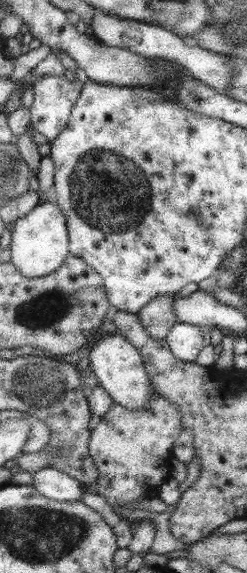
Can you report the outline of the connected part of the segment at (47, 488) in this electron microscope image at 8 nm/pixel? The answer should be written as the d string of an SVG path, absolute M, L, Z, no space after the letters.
M41 468L34 473L31 487L54 501L75 502L81 499L84 486L77 479L55 468Z

